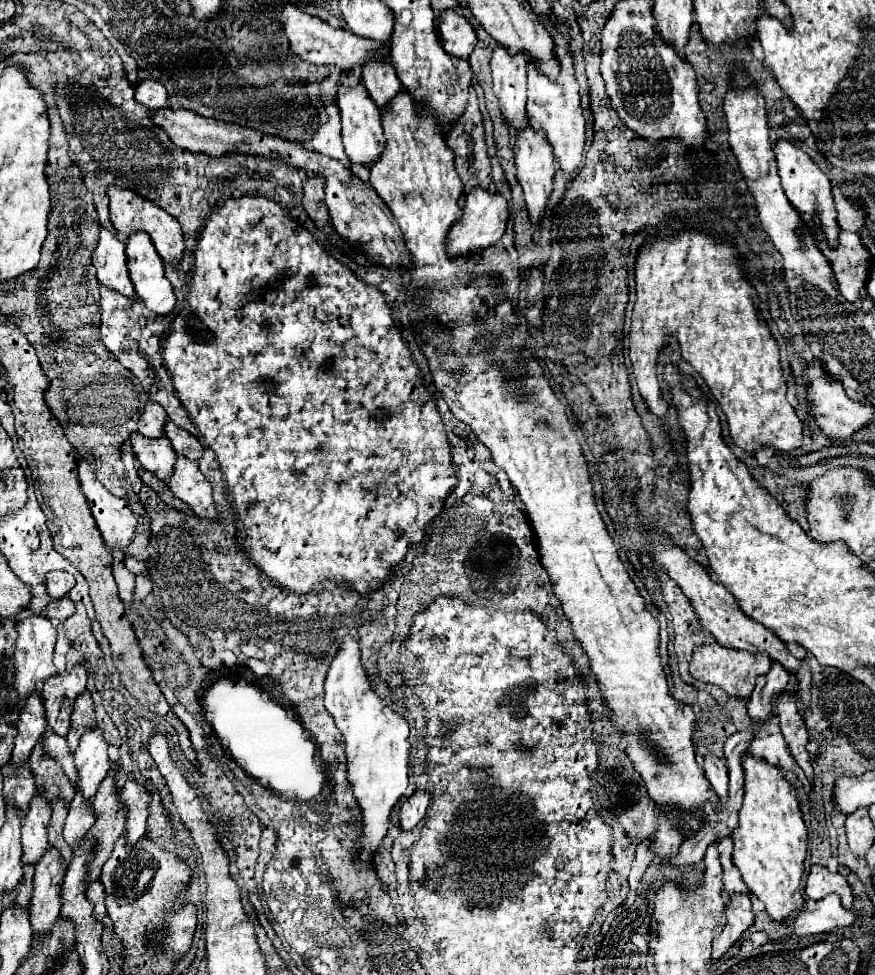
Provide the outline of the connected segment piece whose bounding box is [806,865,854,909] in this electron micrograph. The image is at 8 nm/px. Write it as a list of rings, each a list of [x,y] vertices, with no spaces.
[[[812,865],[812,871],[808,875],[808,883],[806,883],[806,895],[814,901],[830,895],[830,893],[836,893],[840,895],[842,899],[842,905],[846,909],[852,907],[852,889],[850,889],[850,883],[844,875],[840,873],[830,873],[826,867],[822,865]]]

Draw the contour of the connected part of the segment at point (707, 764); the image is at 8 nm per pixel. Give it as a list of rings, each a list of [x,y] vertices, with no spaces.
[[[706,755],[702,767],[704,767],[704,773],[706,773],[706,777],[710,779],[714,791],[718,793],[718,797],[720,797],[720,799],[728,797],[728,767],[726,767],[724,759]]]

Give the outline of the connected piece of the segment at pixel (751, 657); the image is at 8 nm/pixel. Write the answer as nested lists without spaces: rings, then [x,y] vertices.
[[[706,643],[696,647],[692,661],[690,661],[690,675],[698,681],[710,683],[710,685],[718,685],[722,687],[730,697],[750,697],[756,679],[760,675],[766,675],[770,671],[770,657],[764,657],[764,653],[740,653],[736,649],[728,649],[722,647],[718,643]]]

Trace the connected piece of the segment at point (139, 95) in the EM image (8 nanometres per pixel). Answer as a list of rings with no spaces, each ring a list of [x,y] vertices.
[[[146,79],[136,87],[136,101],[142,103],[144,107],[148,107],[150,111],[164,109],[166,101],[168,101],[168,91],[160,81]]]

